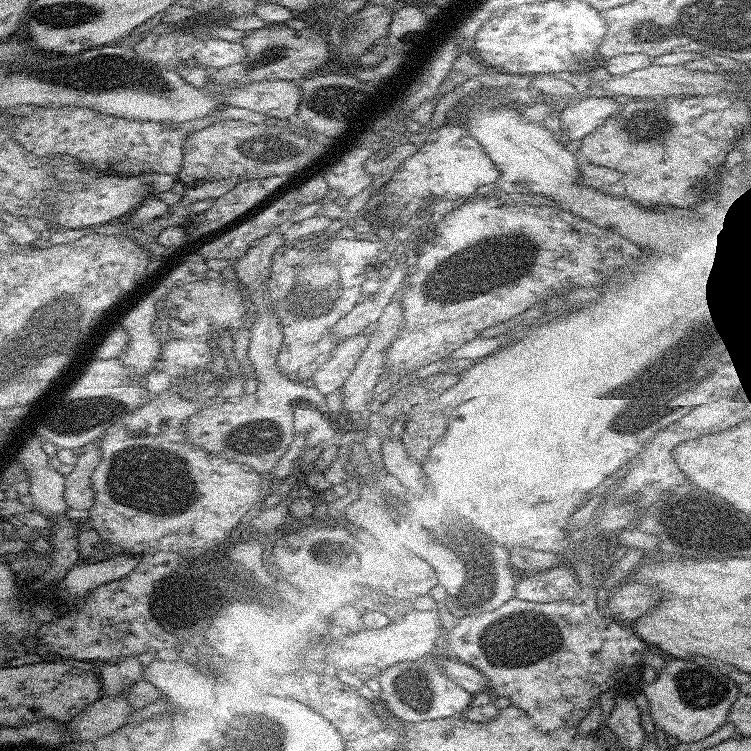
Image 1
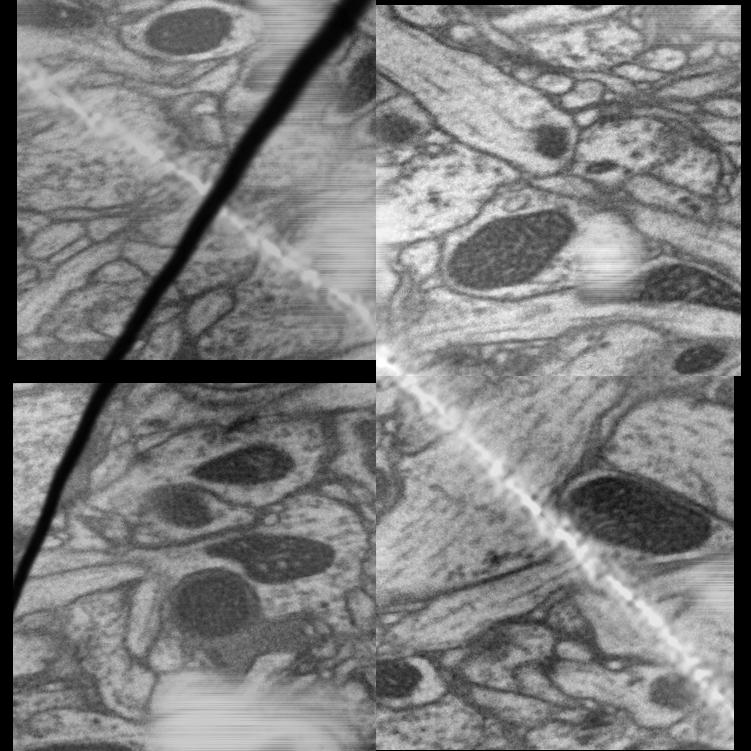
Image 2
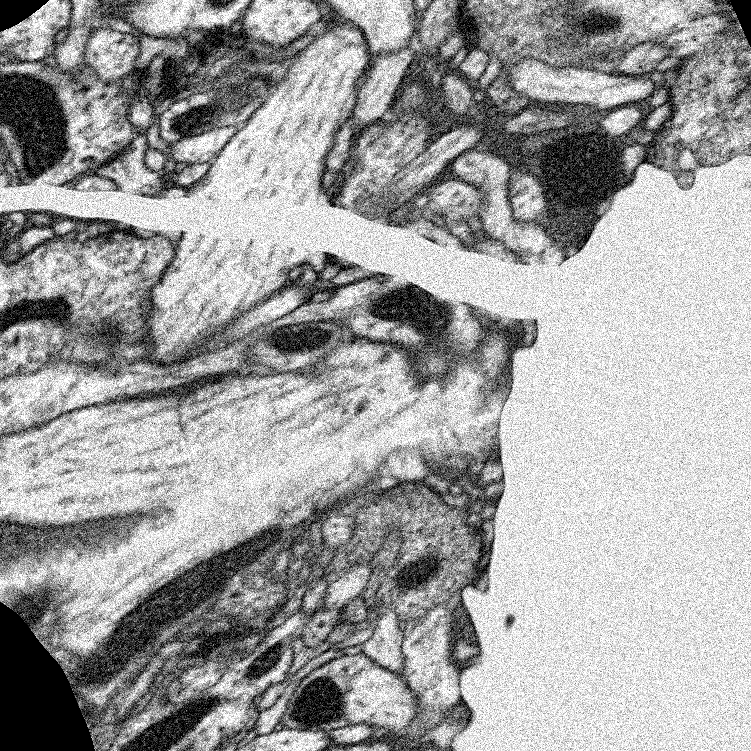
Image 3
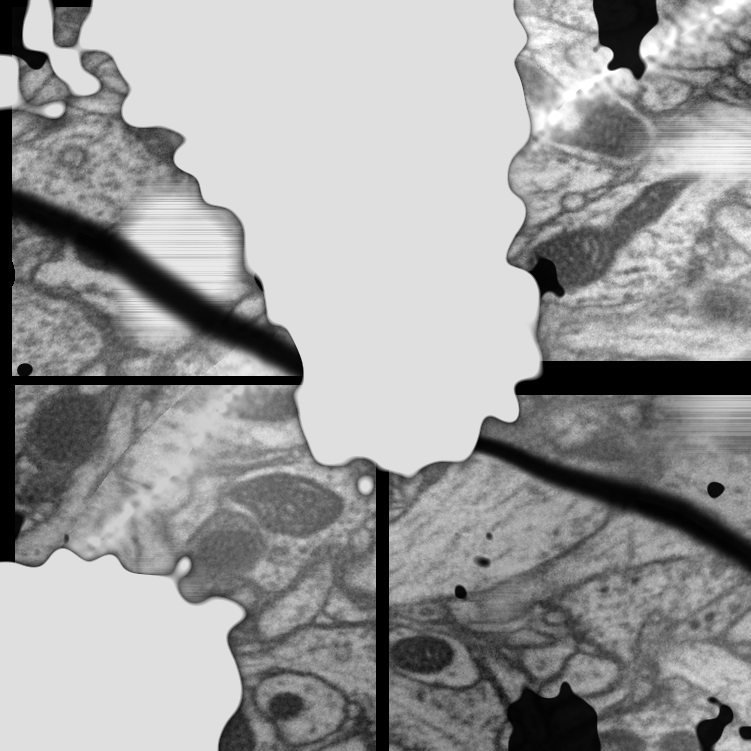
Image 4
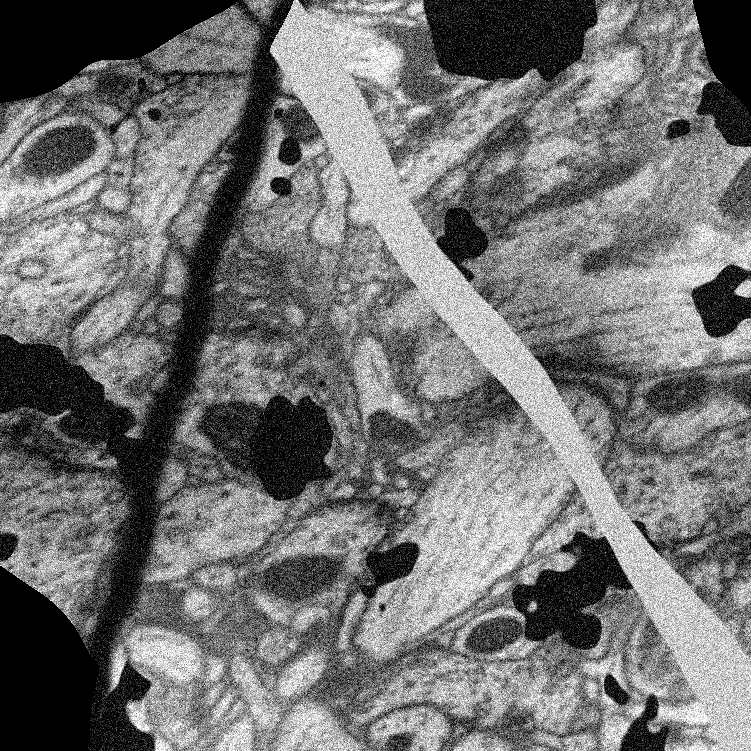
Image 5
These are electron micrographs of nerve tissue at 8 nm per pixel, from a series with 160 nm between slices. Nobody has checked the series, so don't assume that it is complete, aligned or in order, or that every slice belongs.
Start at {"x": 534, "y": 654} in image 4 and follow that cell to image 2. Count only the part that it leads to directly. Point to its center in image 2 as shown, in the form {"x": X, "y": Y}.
{"x": 534, "y": 682}

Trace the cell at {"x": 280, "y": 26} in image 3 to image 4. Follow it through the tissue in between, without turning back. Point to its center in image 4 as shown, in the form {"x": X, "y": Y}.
{"x": 307, "y": 711}

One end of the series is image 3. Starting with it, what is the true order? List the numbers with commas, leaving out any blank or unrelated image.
3, 5, 4, 2, 1

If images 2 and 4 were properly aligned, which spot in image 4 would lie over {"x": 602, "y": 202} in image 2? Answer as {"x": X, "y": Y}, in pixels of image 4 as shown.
{"x": 665, "y": 214}

